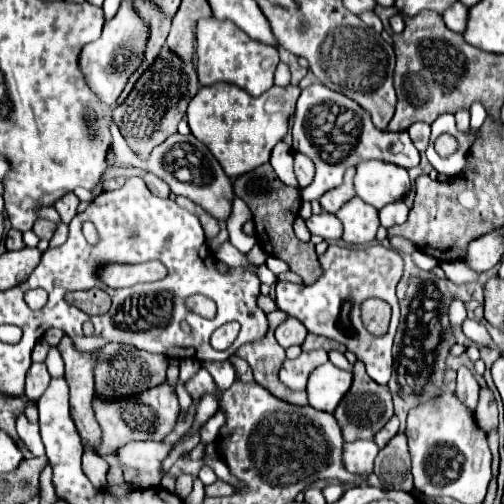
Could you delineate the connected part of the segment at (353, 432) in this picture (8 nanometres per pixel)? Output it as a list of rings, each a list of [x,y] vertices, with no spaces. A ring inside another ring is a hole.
[[[362,361],[354,363],[354,381],[350,391],[346,393],[346,397],[342,399],[342,403],[336,407],[334,417],[342,429],[342,437],[344,441],[356,441],[356,439],[372,439],[394,415],[392,409],[392,397],[390,397],[390,389],[388,385],[378,385],[376,381],[372,381],[364,369]]]

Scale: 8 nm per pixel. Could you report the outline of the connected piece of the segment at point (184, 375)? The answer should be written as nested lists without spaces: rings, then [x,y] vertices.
[[[192,359],[180,361],[180,375],[178,375],[178,379],[180,379],[180,381],[188,381],[188,379],[200,369],[200,365],[202,365],[202,363],[192,361]]]

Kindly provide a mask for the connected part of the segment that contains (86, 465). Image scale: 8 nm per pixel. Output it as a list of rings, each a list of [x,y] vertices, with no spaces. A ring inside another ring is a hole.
[[[84,449],[82,455],[82,469],[86,473],[86,477],[92,481],[94,487],[104,489],[106,487],[106,471],[108,471],[108,463],[94,451]]]

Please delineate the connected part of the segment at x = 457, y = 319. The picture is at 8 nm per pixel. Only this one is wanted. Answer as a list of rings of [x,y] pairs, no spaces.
[[[460,299],[452,301],[448,315],[450,315],[450,323],[452,323],[452,325],[462,325],[462,321],[466,319],[466,307],[464,303],[462,303]]]

